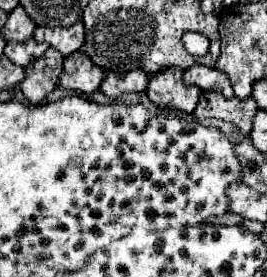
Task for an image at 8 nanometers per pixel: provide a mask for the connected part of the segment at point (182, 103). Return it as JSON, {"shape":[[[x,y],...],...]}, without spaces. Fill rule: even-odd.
{"shape":[[[168,67],[152,75],[146,89],[148,99],[158,107],[170,105],[184,113],[192,113],[196,109],[200,89],[196,85],[184,85],[182,73],[184,71],[180,67]]]}

